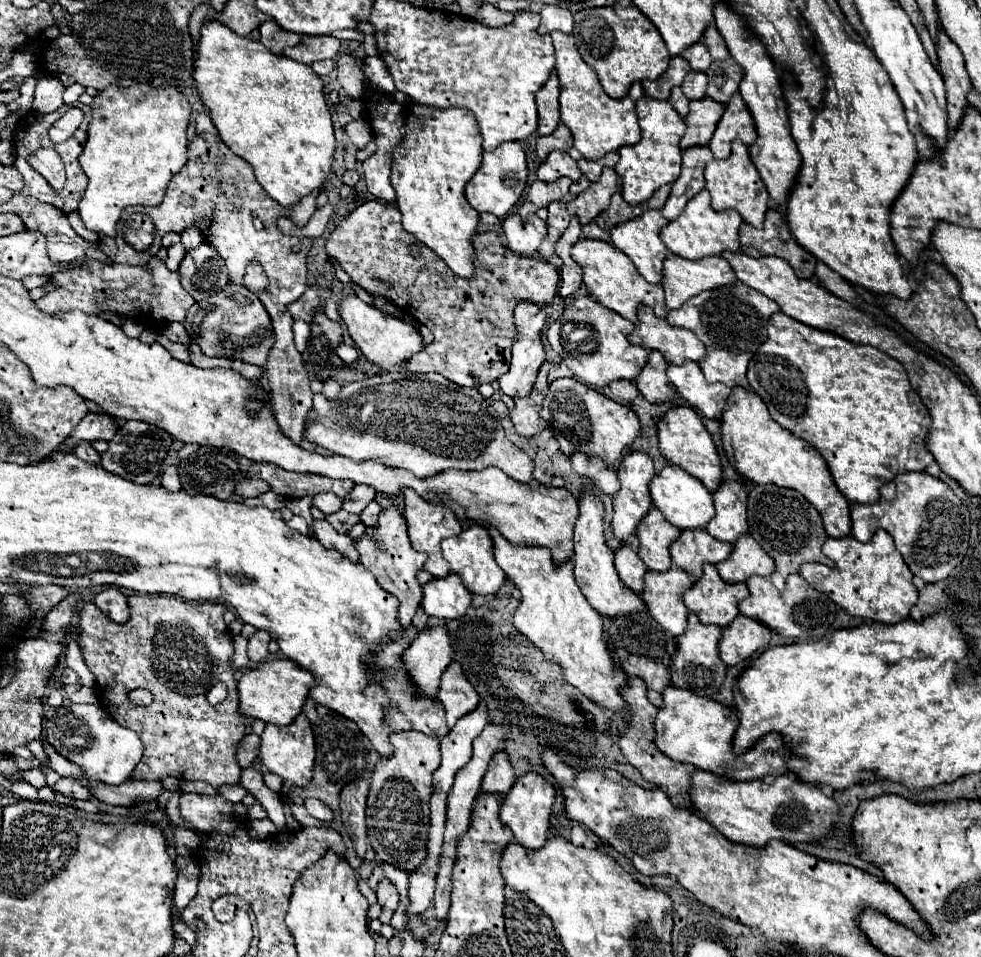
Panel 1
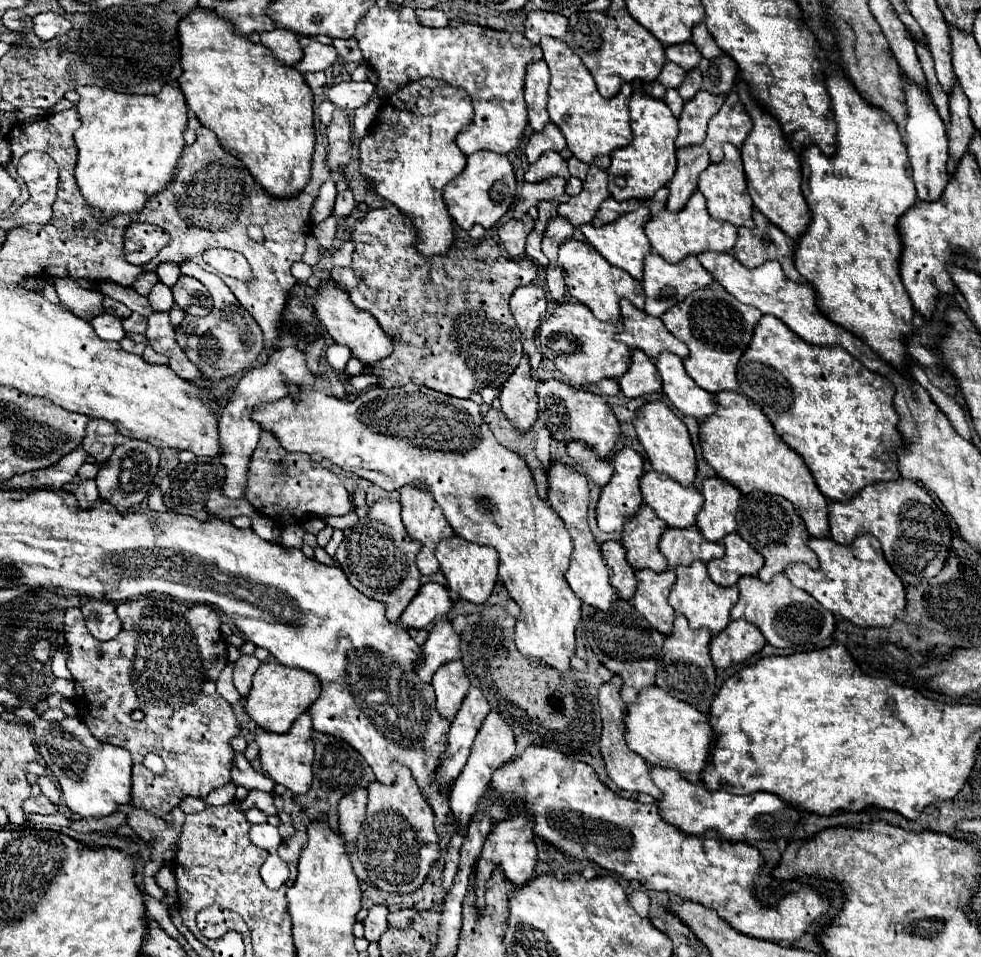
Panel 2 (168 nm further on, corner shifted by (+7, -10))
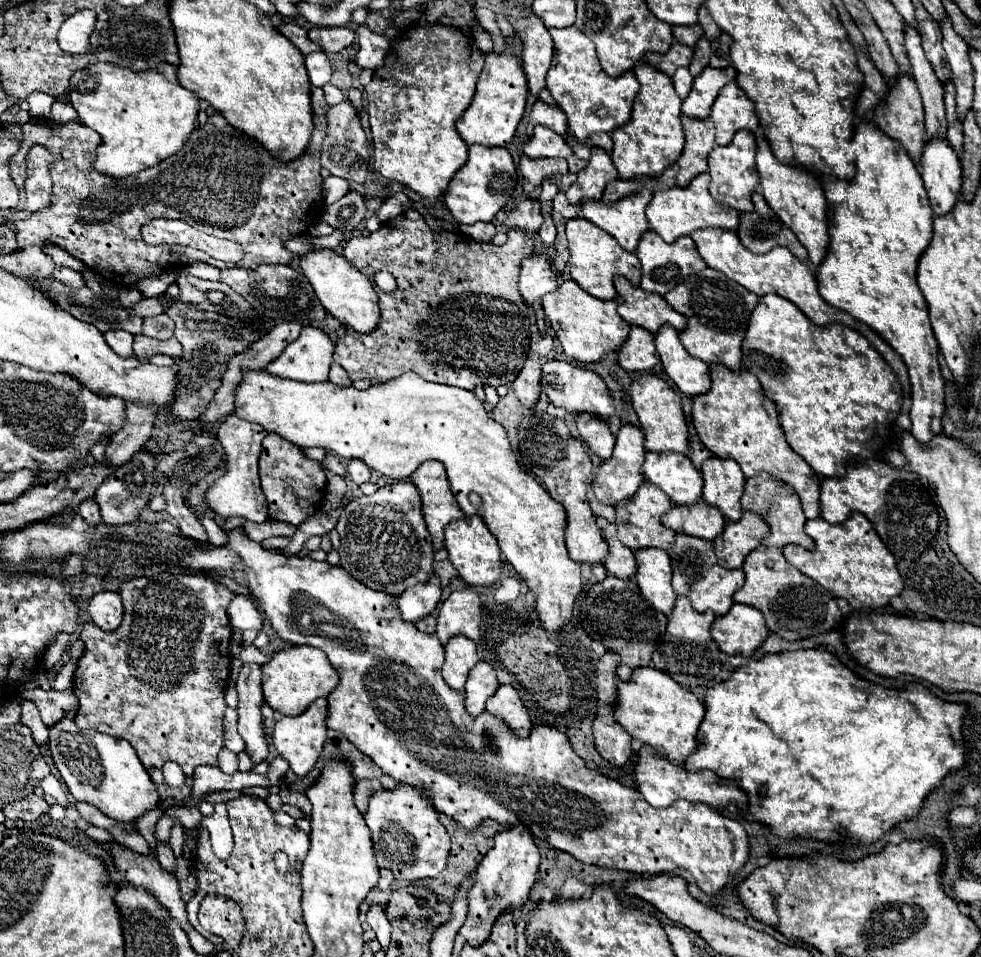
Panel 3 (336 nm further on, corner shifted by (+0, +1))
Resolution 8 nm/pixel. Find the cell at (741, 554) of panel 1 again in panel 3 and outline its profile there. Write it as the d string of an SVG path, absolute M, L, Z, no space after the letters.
M744 512L738 522L726 522L722 536L714 540L714 554L724 568L742 568L744 558L756 550L770 528L762 516Z

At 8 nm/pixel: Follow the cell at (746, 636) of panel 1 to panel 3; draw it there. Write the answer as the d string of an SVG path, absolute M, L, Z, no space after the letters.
M734 602L730 612L714 620L710 634L722 652L730 656L752 656L768 638L768 628L762 612Z

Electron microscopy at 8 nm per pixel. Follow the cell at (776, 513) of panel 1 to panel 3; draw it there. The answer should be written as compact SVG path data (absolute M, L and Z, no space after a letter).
M756 474L752 478L746 478L746 486L744 486L744 494L742 494L742 500L740 502L742 502L742 508L744 510L754 512L754 514L762 516L768 522L770 534L764 540L766 546L782 548L782 544L790 544L792 542L792 544L800 544L806 550L812 550L814 548L814 540L804 532L806 516L802 512L800 498L794 492L794 488L788 488L786 484L770 478L768 474Z

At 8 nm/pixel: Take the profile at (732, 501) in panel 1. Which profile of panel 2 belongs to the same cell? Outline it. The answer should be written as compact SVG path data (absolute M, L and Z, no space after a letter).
M713 477L703 481L705 505L697 517L697 527L705 539L719 543L725 535L737 531L735 513L741 493L725 479Z

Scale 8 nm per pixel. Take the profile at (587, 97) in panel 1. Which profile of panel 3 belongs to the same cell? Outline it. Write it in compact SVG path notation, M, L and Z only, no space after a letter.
M568 26L562 30L550 28L550 36L554 38L556 52L552 68L546 76L546 88L568 116L570 132L578 140L586 140L594 132L612 132L618 126L626 124L632 114L632 100L640 90L634 72L624 72L620 78L606 76L606 72L600 68L594 42L576 26Z

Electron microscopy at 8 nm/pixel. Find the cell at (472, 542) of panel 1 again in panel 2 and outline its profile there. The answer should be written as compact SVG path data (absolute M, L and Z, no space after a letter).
M449 537L437 545L435 555L451 591L471 603L485 603L489 599L497 581L497 553L491 547L483 547L461 537Z

